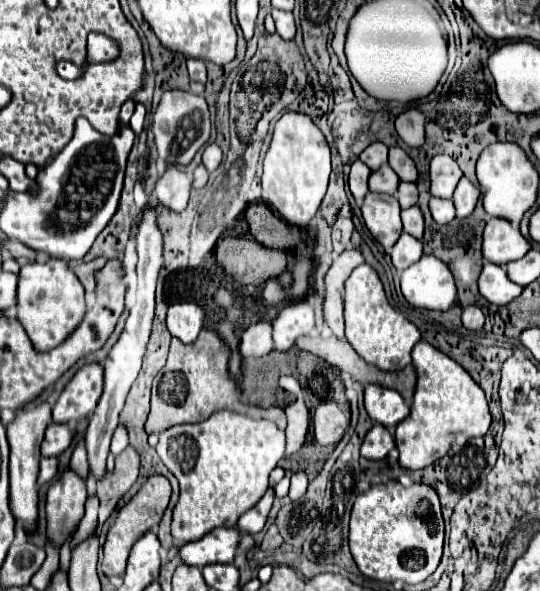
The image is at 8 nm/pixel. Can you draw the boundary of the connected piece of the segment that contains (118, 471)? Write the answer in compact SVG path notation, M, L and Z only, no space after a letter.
M127 447L115 457L115 469L113 473L107 471L101 481L97 481L97 495L99 495L97 535L101 535L102 525L105 519L113 513L119 499L129 491L137 481L139 475L139 454L133 447Z

